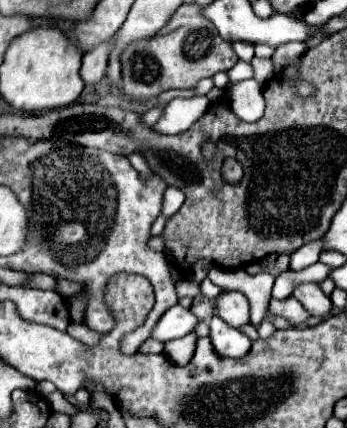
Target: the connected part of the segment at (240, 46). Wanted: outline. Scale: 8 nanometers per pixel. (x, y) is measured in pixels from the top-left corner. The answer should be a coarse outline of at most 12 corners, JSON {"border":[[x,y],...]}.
{"border":[[234,43],[234,53],[242,61],[252,61],[254,45]]}

